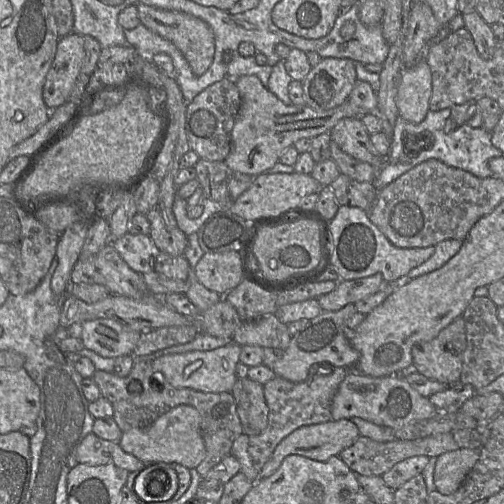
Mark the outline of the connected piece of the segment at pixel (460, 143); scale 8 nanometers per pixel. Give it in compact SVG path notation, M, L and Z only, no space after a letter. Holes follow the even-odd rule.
M449 108L440 111L429 110L425 119L417 124L399 116L391 139L389 154L384 158L384 165L380 169L380 173L372 182L374 186L378 190L382 189L415 166L430 159L439 160L448 166L467 171L479 178L492 177L493 174L488 165L489 160L503 156L503 152L492 144L492 133L482 127L473 128L464 123L453 132L446 134L444 126L449 117L451 117ZM408 134L422 134L427 137L414 138L413 135Z

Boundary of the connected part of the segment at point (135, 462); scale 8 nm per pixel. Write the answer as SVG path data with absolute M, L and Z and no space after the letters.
M93 432L88 434L76 450L78 463L89 465L112 464L129 472L140 471L146 466L157 463L144 463L135 456L126 453L119 443L103 439Z

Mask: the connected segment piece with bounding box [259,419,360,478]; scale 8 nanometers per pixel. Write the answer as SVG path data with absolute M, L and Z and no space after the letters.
M331 419L323 423L301 426L276 446L269 460L259 471L259 478L266 478L273 474L288 455L300 455L317 461L326 461L353 445L358 437L360 437L359 429L350 419Z

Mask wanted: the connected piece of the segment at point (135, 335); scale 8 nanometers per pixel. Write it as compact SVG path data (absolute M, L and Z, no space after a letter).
M112 319L82 322L81 340L84 348L106 358L130 355L141 333L131 330Z

